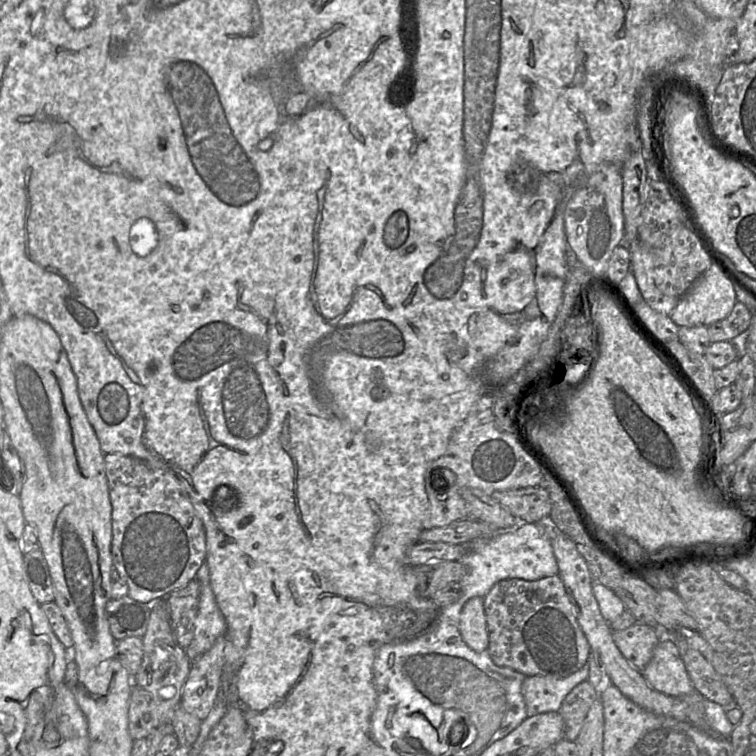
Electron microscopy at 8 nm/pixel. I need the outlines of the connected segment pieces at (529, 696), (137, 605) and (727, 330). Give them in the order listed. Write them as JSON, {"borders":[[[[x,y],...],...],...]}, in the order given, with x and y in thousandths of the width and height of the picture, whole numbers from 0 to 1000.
{"borders":[[[[778,876],[761,890],[746,896],[697,894],[690,905],[690,918],[700,948],[722,942],[739,942],[747,922],[765,905],[776,899]]],[[[165,788],[144,794],[139,807],[146,836],[153,848],[192,840],[200,813],[197,798],[189,799]]],[[[975,398],[966,415],[937,431],[937,442],[940,454],[967,451],[970,447],[989,435],[995,417],[989,407]]]]}

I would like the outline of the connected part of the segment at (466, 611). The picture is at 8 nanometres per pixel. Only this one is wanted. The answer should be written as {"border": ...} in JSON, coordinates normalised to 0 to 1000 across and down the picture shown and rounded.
{"border":[[[626,790],[612,802],[607,835],[614,849],[628,862],[639,862],[647,854],[647,839],[640,807],[640,790]]]}

